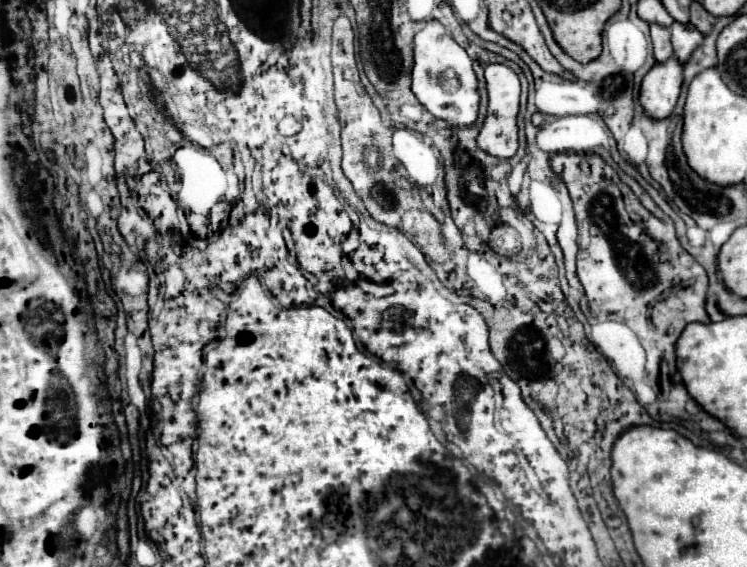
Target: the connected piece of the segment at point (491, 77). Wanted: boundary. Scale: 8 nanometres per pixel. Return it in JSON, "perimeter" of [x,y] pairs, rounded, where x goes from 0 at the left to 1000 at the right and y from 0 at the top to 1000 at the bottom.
{"perimeter":[[[655,113],[649,120],[649,155],[655,166],[655,183],[652,183],[652,205],[647,212],[647,222],[639,240],[639,254],[644,265],[649,265],[657,275],[665,279],[684,279],[692,268],[692,198],[695,198],[695,138],[692,131],[673,116],[673,113]]]}

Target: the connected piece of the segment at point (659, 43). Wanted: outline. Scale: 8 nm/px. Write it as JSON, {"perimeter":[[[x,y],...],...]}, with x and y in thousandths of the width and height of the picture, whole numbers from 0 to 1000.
{"perimeter":[[[871,42],[871,74],[874,74],[874,99],[880,109],[890,109],[901,99],[898,60],[893,49],[882,49],[882,42]]]}

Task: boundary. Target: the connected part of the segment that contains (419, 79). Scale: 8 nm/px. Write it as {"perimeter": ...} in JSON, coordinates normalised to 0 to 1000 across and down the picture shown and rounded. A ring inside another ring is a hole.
{"perimeter":[[[585,35],[569,39],[569,49],[556,60],[550,159],[558,169],[558,176],[582,208],[596,212],[604,222],[625,222],[639,212],[641,162],[639,162],[639,134],[633,127],[631,102],[606,71],[604,56]],[[588,134],[590,134],[593,148],[588,145]]]}

